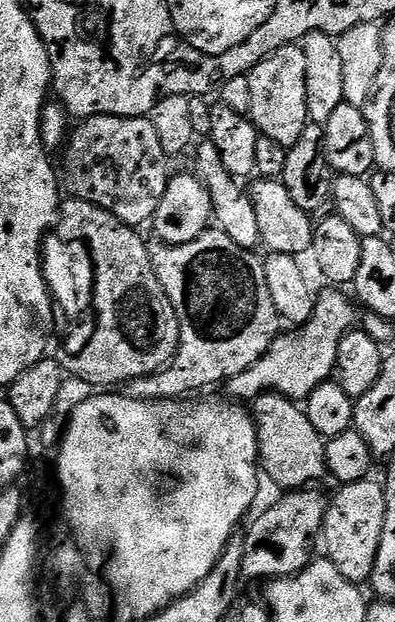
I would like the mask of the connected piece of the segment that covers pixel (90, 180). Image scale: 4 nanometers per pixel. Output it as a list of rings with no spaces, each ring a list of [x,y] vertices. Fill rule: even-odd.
[[[94,115],[90,119],[83,119],[77,124],[78,128],[73,128],[72,134],[69,136],[68,142],[65,144],[66,151],[66,175],[64,171],[64,187],[70,190],[69,194],[75,199],[83,199],[92,205],[96,205],[100,209],[104,209],[108,213],[112,213],[112,217],[116,217],[120,222],[126,223],[135,229],[142,229],[142,226],[149,224],[153,220],[156,209],[160,206],[160,201],[164,198],[164,191],[168,189],[169,181],[172,176],[172,170],[168,164],[168,156],[164,153],[164,145],[160,145],[160,136],[157,135],[156,129],[152,129],[149,118],[125,119],[124,117],[116,117],[115,115]]]

